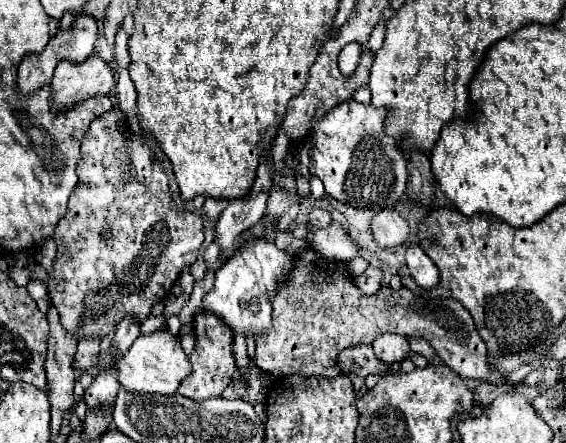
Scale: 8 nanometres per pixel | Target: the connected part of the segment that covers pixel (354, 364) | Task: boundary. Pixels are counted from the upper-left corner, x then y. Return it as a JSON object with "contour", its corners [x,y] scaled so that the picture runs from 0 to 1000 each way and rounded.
{"contour":[[[625,779],[618,788],[608,788],[604,797],[597,797],[594,815],[604,847],[647,851],[654,842],[682,842],[682,824],[661,801],[657,779]]]}

